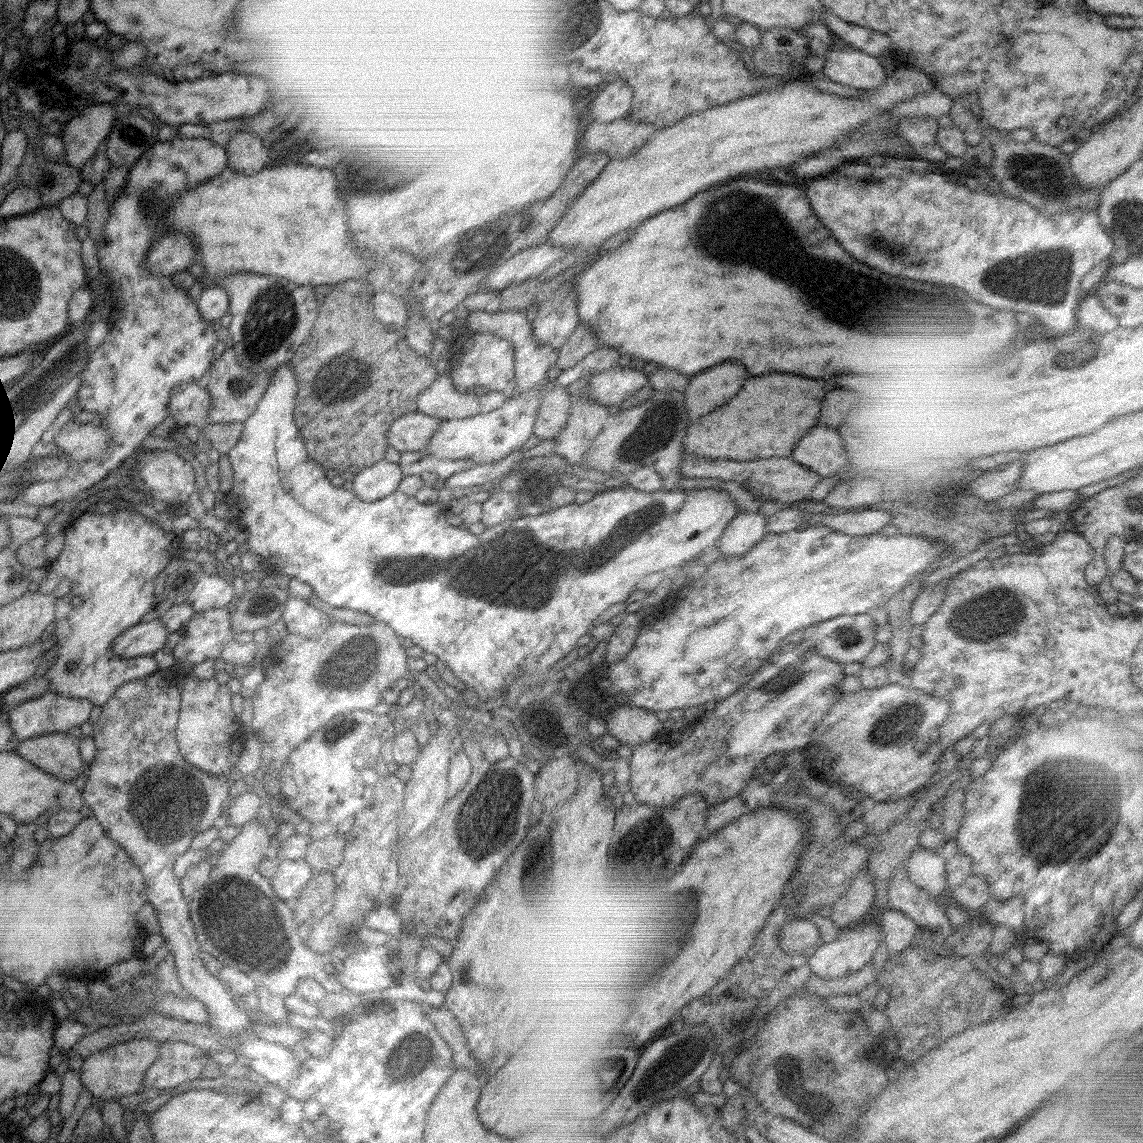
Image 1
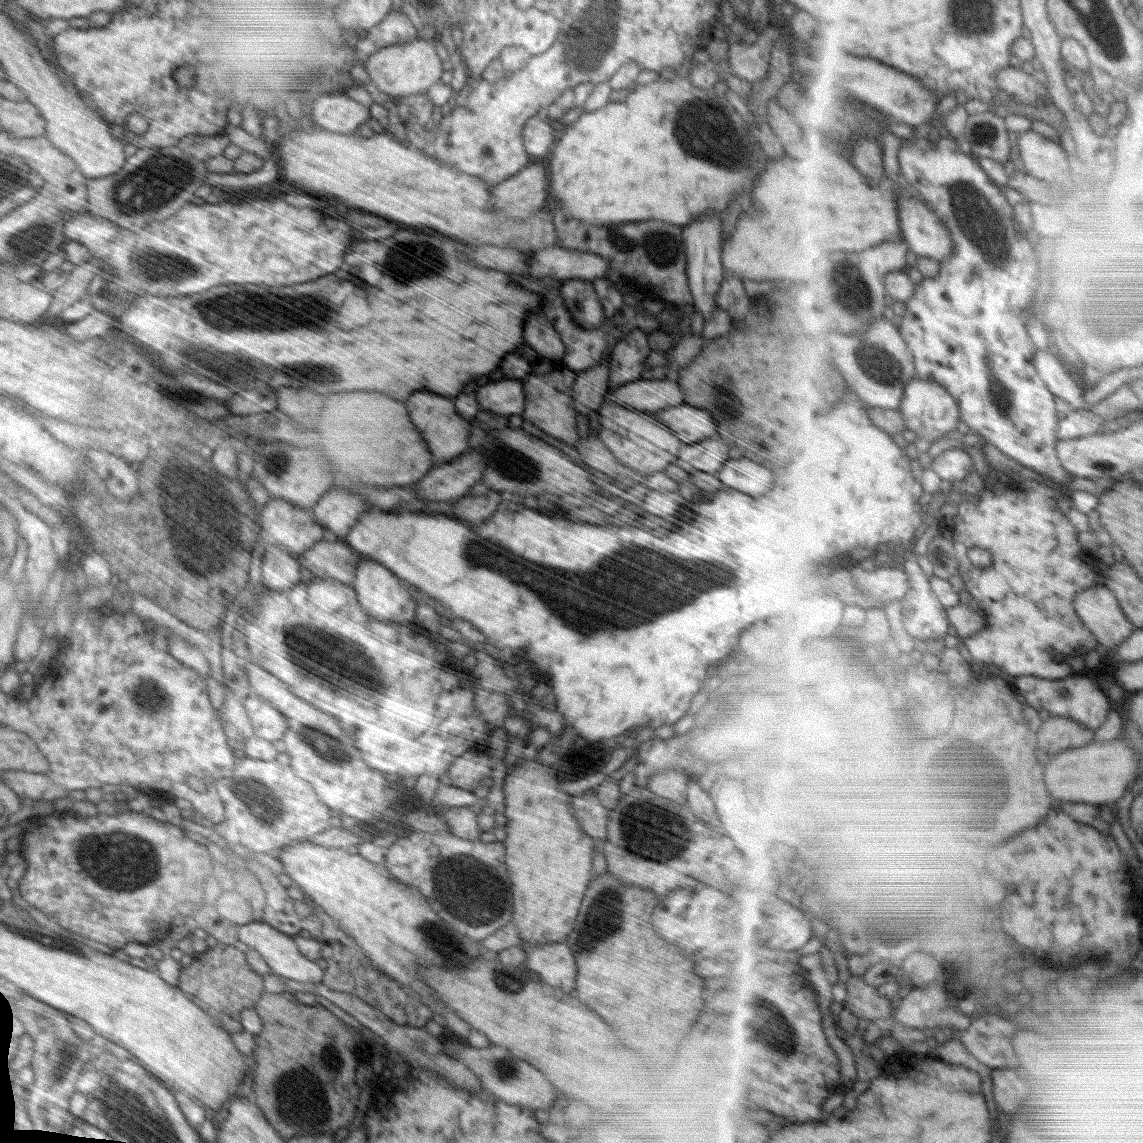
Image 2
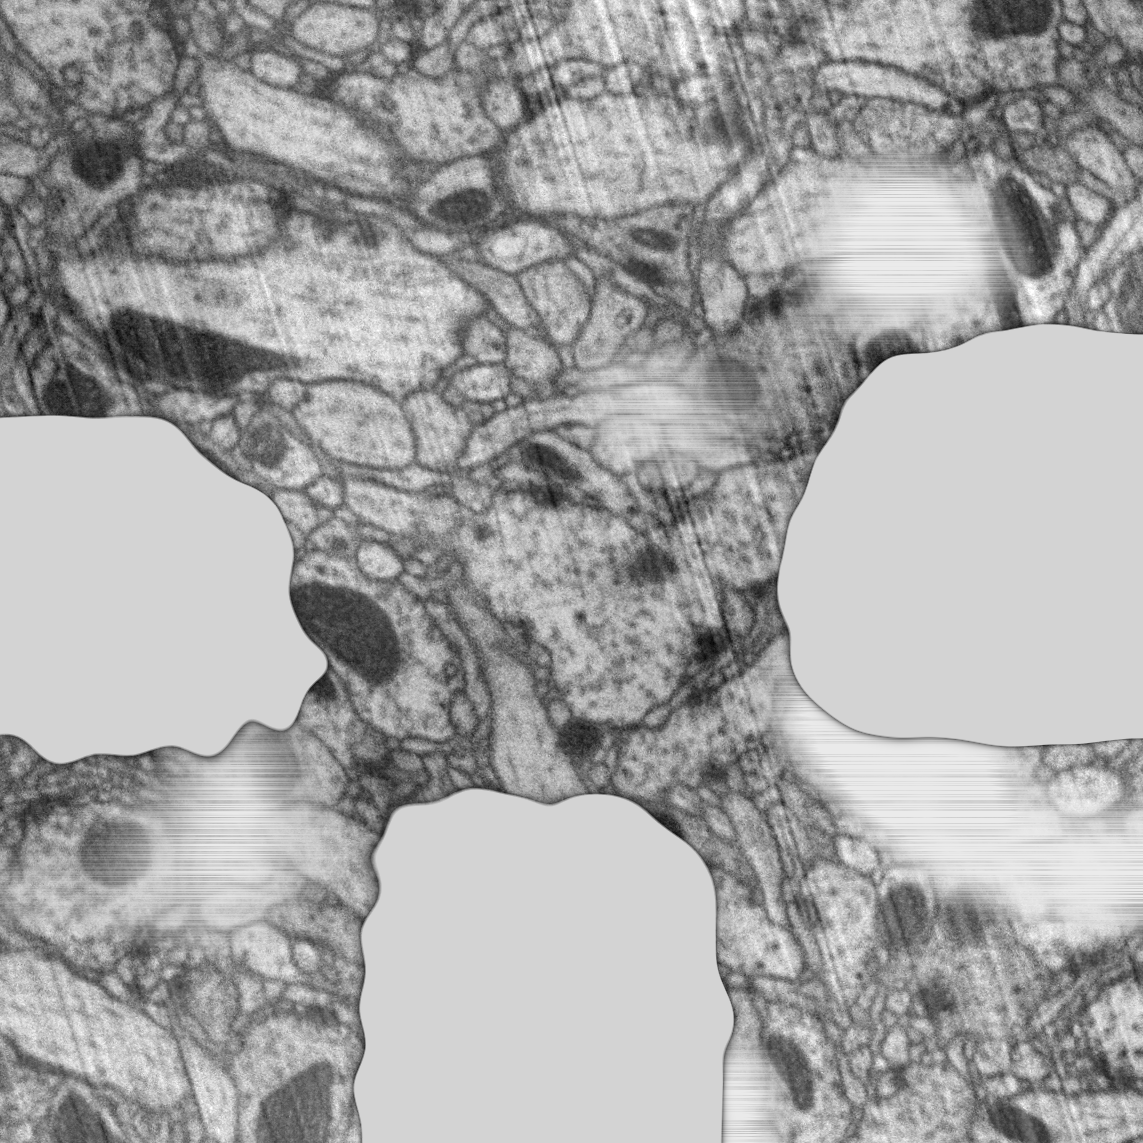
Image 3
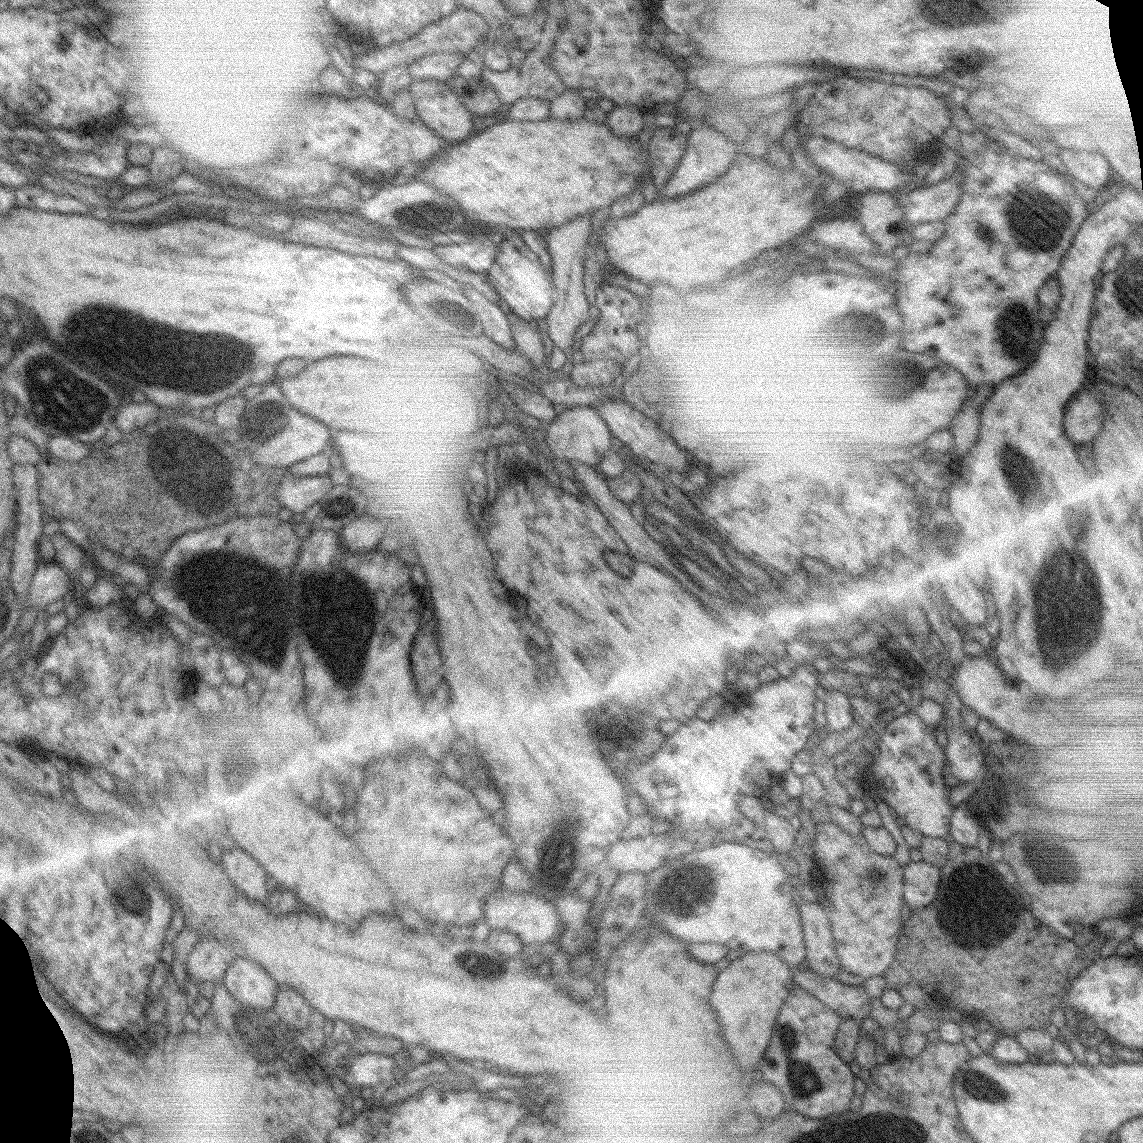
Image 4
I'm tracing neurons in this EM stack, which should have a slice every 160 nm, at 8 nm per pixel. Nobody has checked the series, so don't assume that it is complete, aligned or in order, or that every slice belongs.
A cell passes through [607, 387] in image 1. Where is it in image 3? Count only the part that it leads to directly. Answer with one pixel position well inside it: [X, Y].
[485, 383]

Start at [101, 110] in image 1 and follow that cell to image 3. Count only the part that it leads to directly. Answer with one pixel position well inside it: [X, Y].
[1091, 150]

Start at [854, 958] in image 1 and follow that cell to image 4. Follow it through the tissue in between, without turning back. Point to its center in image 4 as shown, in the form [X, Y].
[244, 980]

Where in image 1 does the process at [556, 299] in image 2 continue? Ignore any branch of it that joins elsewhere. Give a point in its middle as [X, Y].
[533, 363]

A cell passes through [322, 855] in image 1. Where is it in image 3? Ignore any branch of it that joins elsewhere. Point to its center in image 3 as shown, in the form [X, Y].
[812, 814]

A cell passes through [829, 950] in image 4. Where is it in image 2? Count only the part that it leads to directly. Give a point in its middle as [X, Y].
[740, 810]

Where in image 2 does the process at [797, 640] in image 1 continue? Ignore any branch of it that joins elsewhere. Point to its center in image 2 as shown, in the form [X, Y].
[270, 723]

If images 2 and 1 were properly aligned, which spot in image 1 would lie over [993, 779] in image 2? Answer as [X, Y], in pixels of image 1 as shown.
[136, 799]

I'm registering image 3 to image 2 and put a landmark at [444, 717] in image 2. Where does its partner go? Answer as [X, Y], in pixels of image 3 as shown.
[445, 674]

